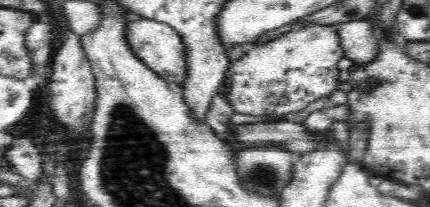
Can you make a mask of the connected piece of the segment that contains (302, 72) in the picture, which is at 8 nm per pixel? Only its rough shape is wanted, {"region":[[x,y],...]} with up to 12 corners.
{"region":[[336,24],[252,45],[229,64],[234,112],[280,122],[339,93]]}

